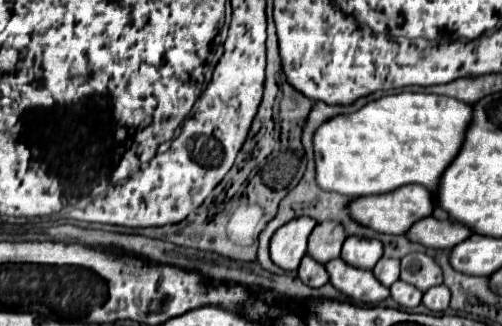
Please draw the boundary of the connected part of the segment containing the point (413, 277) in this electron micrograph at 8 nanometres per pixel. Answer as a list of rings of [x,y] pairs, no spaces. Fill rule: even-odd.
[[[408,253],[402,257],[400,279],[418,287],[420,291],[428,291],[430,287],[442,283],[442,269],[426,253]]]

